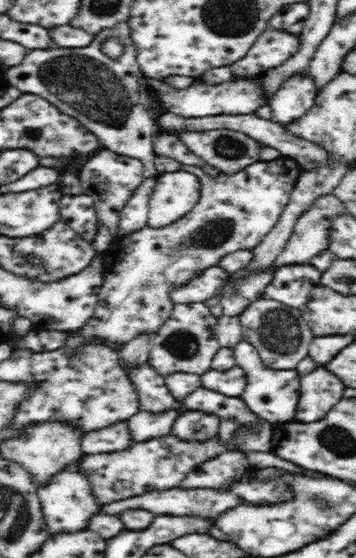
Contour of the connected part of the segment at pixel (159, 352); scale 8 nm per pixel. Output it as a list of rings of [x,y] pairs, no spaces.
[[[176,303],[170,318],[150,339],[147,363],[164,377],[176,372],[203,375],[211,368],[214,355],[221,347],[214,334],[216,323],[217,318],[204,303]]]

